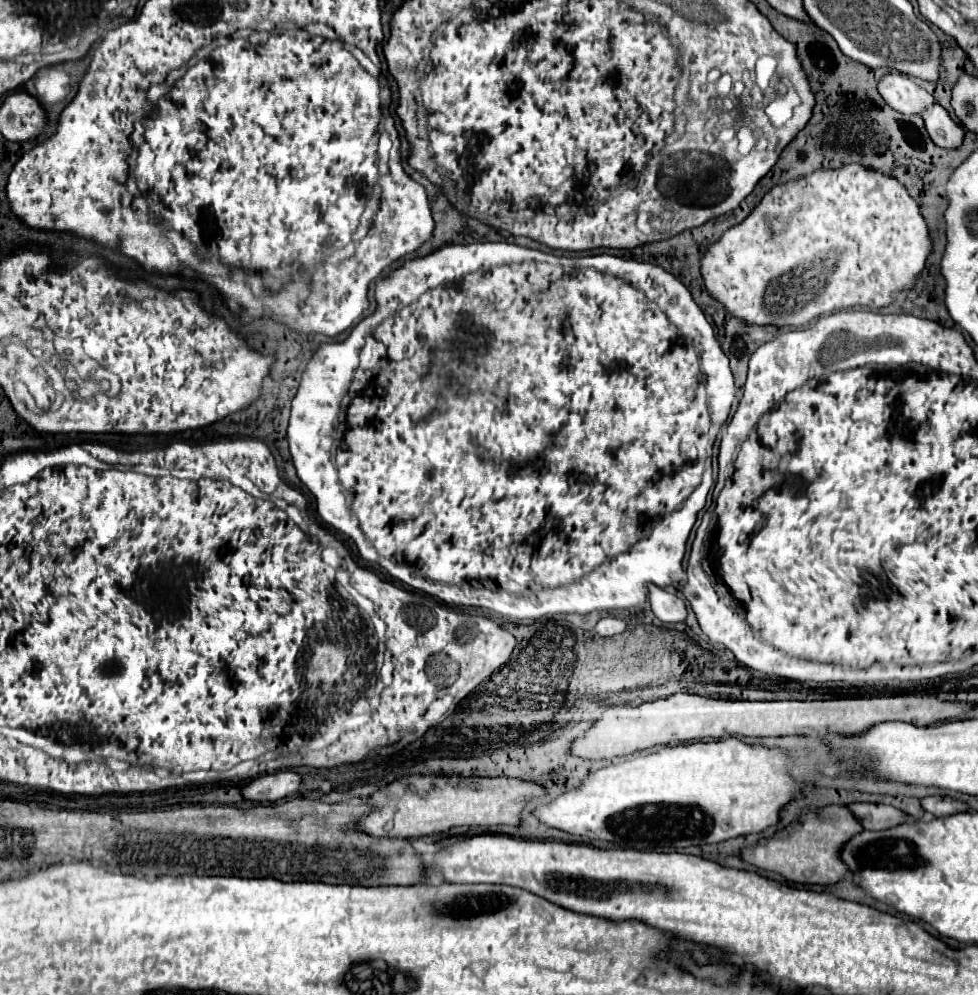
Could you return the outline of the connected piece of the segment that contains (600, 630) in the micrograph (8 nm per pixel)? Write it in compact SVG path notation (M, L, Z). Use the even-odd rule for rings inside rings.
M605 617L597 623L595 627L595 633L601 635L601 637L611 637L611 635L617 635L617 633L623 633L627 629L627 623L623 619L617 619L617 617Z

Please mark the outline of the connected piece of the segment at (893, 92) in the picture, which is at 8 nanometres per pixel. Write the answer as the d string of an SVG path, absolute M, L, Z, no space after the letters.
M889 73L879 81L879 93L887 105L905 115L921 115L935 103L935 97L903 73Z

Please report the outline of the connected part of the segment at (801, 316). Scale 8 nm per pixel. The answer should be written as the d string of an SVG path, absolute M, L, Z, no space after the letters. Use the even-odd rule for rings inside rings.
M851 163L839 169L817 169L805 177L775 185L765 193L761 203L735 227L727 229L719 241L707 247L707 251L701 257L701 277L705 281L707 293L721 303L735 319L741 319L745 325L773 325L773 327L799 327L799 325L809 325L811 319L839 311L839 309L849 309L855 305L861 307L871 307L871 309L881 309L889 307L893 303L893 295L899 291L911 291L915 287L915 281L925 269L927 257L933 249L933 241L929 237L929 227L921 215L919 203L907 193L905 185L901 185L895 177L885 175L881 171Z

